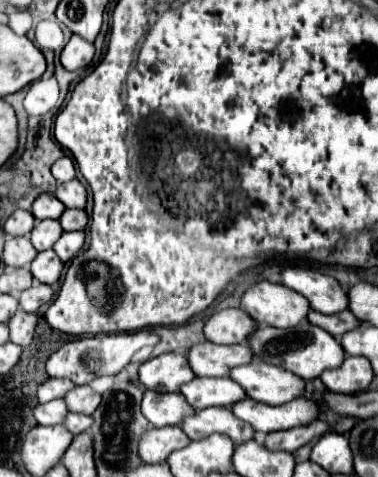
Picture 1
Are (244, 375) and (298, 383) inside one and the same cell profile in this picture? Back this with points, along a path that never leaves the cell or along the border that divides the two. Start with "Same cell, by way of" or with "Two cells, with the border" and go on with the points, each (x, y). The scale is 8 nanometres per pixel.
Same cell, by way of (271, 384)

